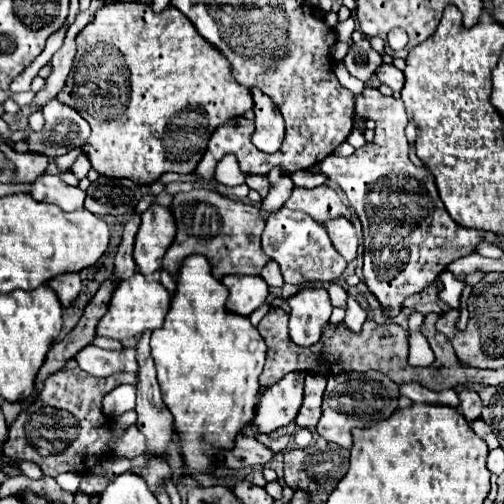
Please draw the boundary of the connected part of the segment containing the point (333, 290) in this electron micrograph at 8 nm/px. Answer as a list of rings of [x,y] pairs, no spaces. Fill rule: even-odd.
[[[331,283],[331,285],[327,287],[327,293],[329,293],[329,299],[331,299],[331,305],[333,305],[333,307],[347,309],[347,293],[343,291],[341,285]]]

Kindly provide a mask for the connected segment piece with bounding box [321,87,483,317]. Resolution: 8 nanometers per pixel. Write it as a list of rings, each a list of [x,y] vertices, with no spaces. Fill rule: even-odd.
[[[365,87],[363,95],[357,97],[355,123],[361,117],[377,123],[375,139],[351,157],[329,155],[321,163],[321,171],[345,191],[349,207],[359,215],[365,237],[363,279],[383,311],[395,317],[409,295],[435,283],[451,261],[471,255],[477,243],[481,243],[483,231],[453,223],[439,199],[433,175],[409,161],[405,137],[407,113],[401,99],[385,97],[381,91]]]

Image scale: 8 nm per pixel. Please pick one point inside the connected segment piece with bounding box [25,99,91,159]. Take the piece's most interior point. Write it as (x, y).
(64, 129)

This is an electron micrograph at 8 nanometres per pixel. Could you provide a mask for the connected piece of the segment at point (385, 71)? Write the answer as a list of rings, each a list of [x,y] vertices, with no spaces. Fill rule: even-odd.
[[[381,65],[377,69],[377,77],[381,83],[385,83],[387,87],[391,87],[395,93],[403,89],[403,83],[405,83],[405,77],[403,77],[403,71],[399,71],[395,65]]]

